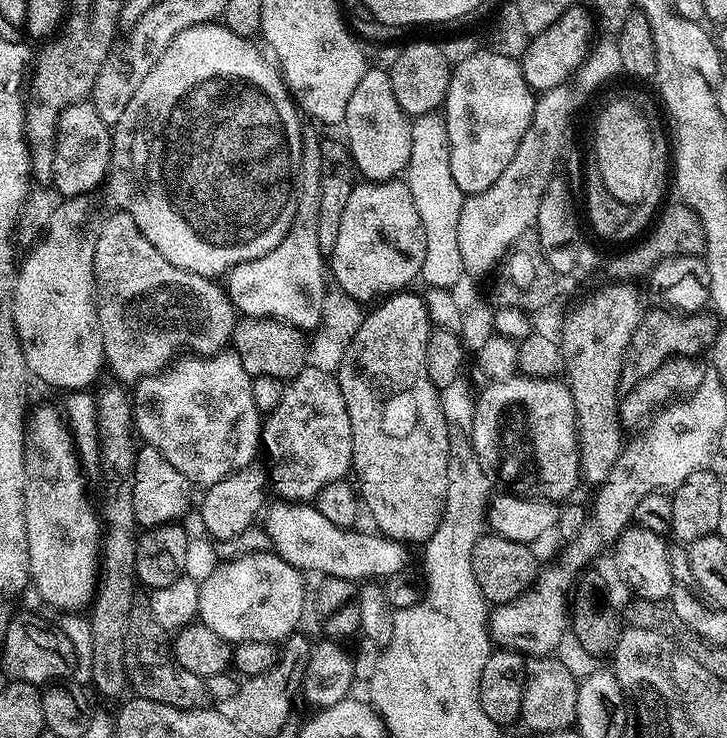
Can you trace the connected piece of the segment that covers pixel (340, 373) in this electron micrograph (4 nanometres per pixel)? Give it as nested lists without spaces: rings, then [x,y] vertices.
[[[411,290],[397,291],[387,298],[381,299],[375,305],[376,309],[363,317],[361,325],[353,340],[346,346],[345,356],[341,360],[341,366],[334,373],[337,382],[342,386],[342,398],[346,398],[346,410],[350,414],[350,426],[352,427],[352,472],[356,476],[355,483],[358,485],[358,495],[363,507],[372,515],[372,520],[377,524],[383,535],[392,540],[399,540],[405,545],[423,545],[433,534],[438,522],[444,513],[446,502],[446,490],[448,489],[448,459],[450,458],[450,438],[446,418],[442,414],[440,405],[440,392],[430,382],[430,370],[426,370],[426,346],[434,331],[432,315],[428,313],[428,302],[423,295],[415,296]]]

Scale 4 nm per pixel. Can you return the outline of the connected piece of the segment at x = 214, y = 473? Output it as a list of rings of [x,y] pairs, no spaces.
[[[232,350],[207,358],[177,359],[167,370],[148,376],[134,386],[135,431],[147,447],[159,450],[162,458],[183,474],[189,484],[207,486],[225,480],[241,468],[249,467],[255,461],[252,459],[256,456],[256,448],[258,452],[262,444],[262,413],[254,406],[252,378]]]

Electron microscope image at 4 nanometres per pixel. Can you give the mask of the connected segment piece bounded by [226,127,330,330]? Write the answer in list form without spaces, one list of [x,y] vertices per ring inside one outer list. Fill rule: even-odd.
[[[305,127],[303,129],[304,145],[302,146],[302,158],[300,159],[300,174],[296,177],[296,206],[291,215],[292,225],[288,233],[266,254],[262,254],[253,260],[247,260],[236,264],[227,273],[226,291],[232,300],[232,305],[237,313],[244,316],[266,316],[270,320],[285,320],[301,330],[319,329],[320,321],[323,318],[323,304],[330,287],[324,281],[326,278],[326,254],[318,246],[318,202],[322,198],[322,182],[320,171],[322,170],[322,136],[314,129]]]

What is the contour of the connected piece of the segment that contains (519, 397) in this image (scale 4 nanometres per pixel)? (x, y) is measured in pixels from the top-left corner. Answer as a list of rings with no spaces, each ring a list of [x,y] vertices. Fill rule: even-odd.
[[[512,375],[506,380],[493,380],[475,401],[472,445],[482,462],[482,470],[501,493],[527,496],[534,500],[564,502],[579,484],[580,433],[577,427],[576,402],[572,390],[560,378]]]

